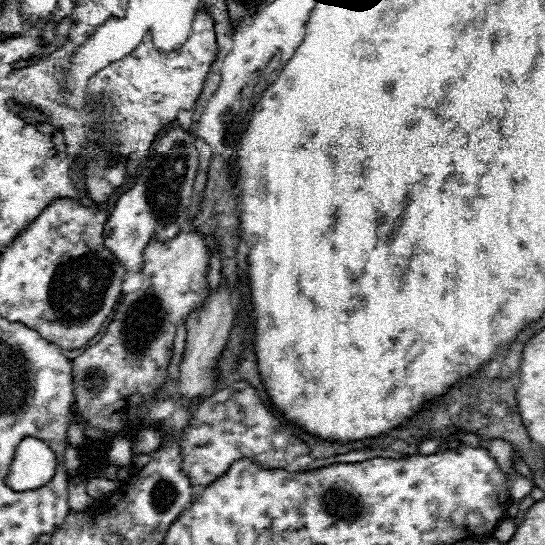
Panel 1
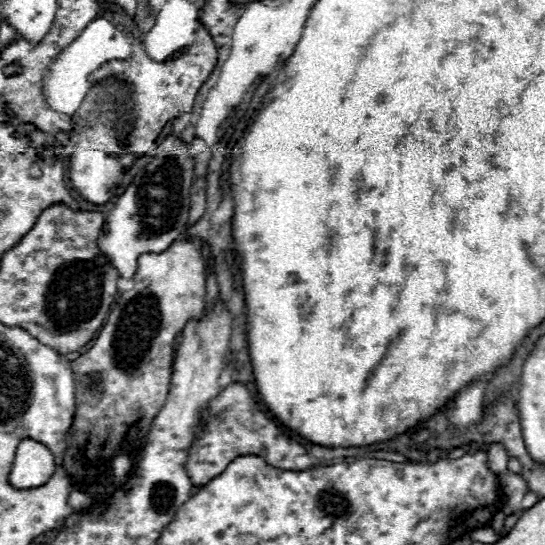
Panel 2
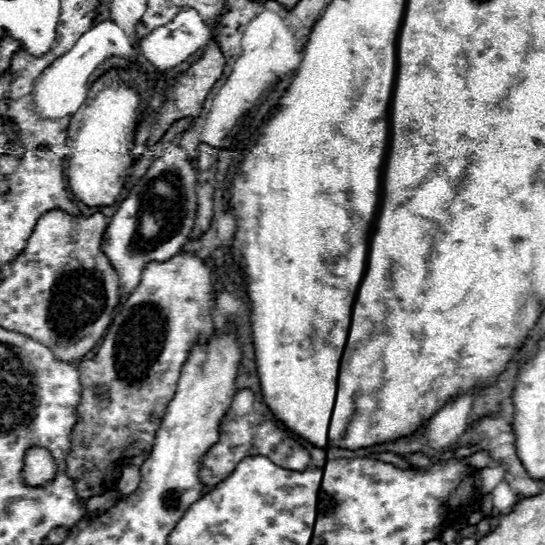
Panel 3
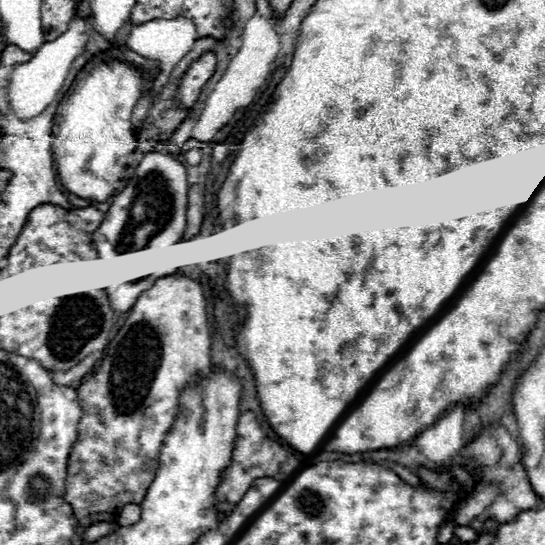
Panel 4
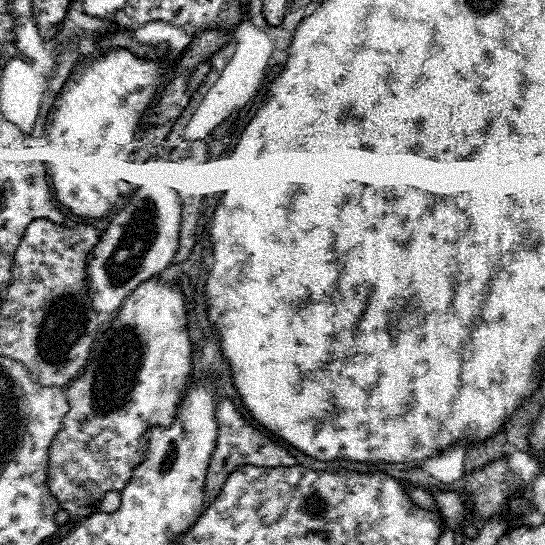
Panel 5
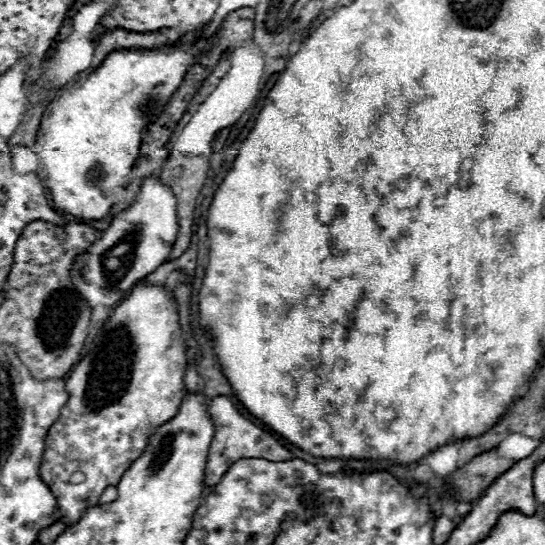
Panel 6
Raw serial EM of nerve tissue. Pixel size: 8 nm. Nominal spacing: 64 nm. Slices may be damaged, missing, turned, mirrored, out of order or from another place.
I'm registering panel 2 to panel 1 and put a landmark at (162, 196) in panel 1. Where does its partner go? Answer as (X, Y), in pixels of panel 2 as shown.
(162, 196)

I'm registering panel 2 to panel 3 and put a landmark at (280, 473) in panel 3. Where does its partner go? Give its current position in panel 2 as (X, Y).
(272, 471)

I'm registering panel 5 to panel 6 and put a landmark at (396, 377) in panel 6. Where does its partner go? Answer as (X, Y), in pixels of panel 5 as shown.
(396, 392)

